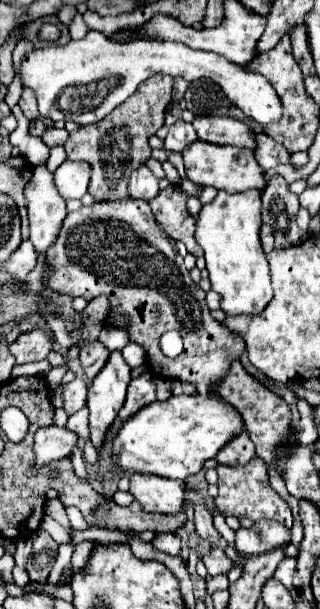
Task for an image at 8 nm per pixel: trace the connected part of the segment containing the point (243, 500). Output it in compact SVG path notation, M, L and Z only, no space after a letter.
M254 457L250 463L246 465L238 465L238 467L226 467L226 465L218 465L218 489L220 495L216 499L216 509L222 515L234 515L234 517L248 517L252 521L260 521L260 519L274 519L284 523L286 527L294 525L294 517L290 507L282 507L278 505L278 493L272 489L270 481L268 481L268 469L266 463L260 457Z

